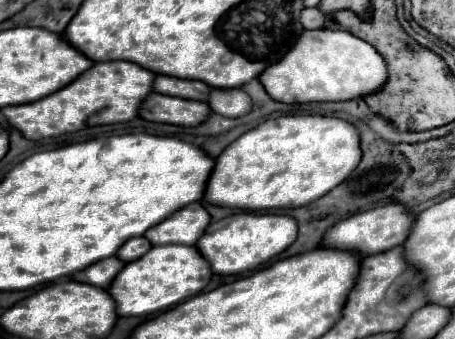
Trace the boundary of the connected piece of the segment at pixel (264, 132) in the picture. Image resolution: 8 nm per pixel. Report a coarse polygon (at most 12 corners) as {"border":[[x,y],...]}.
{"border":[[281,116],[231,142],[203,200],[299,208],[359,164],[339,118]]}

